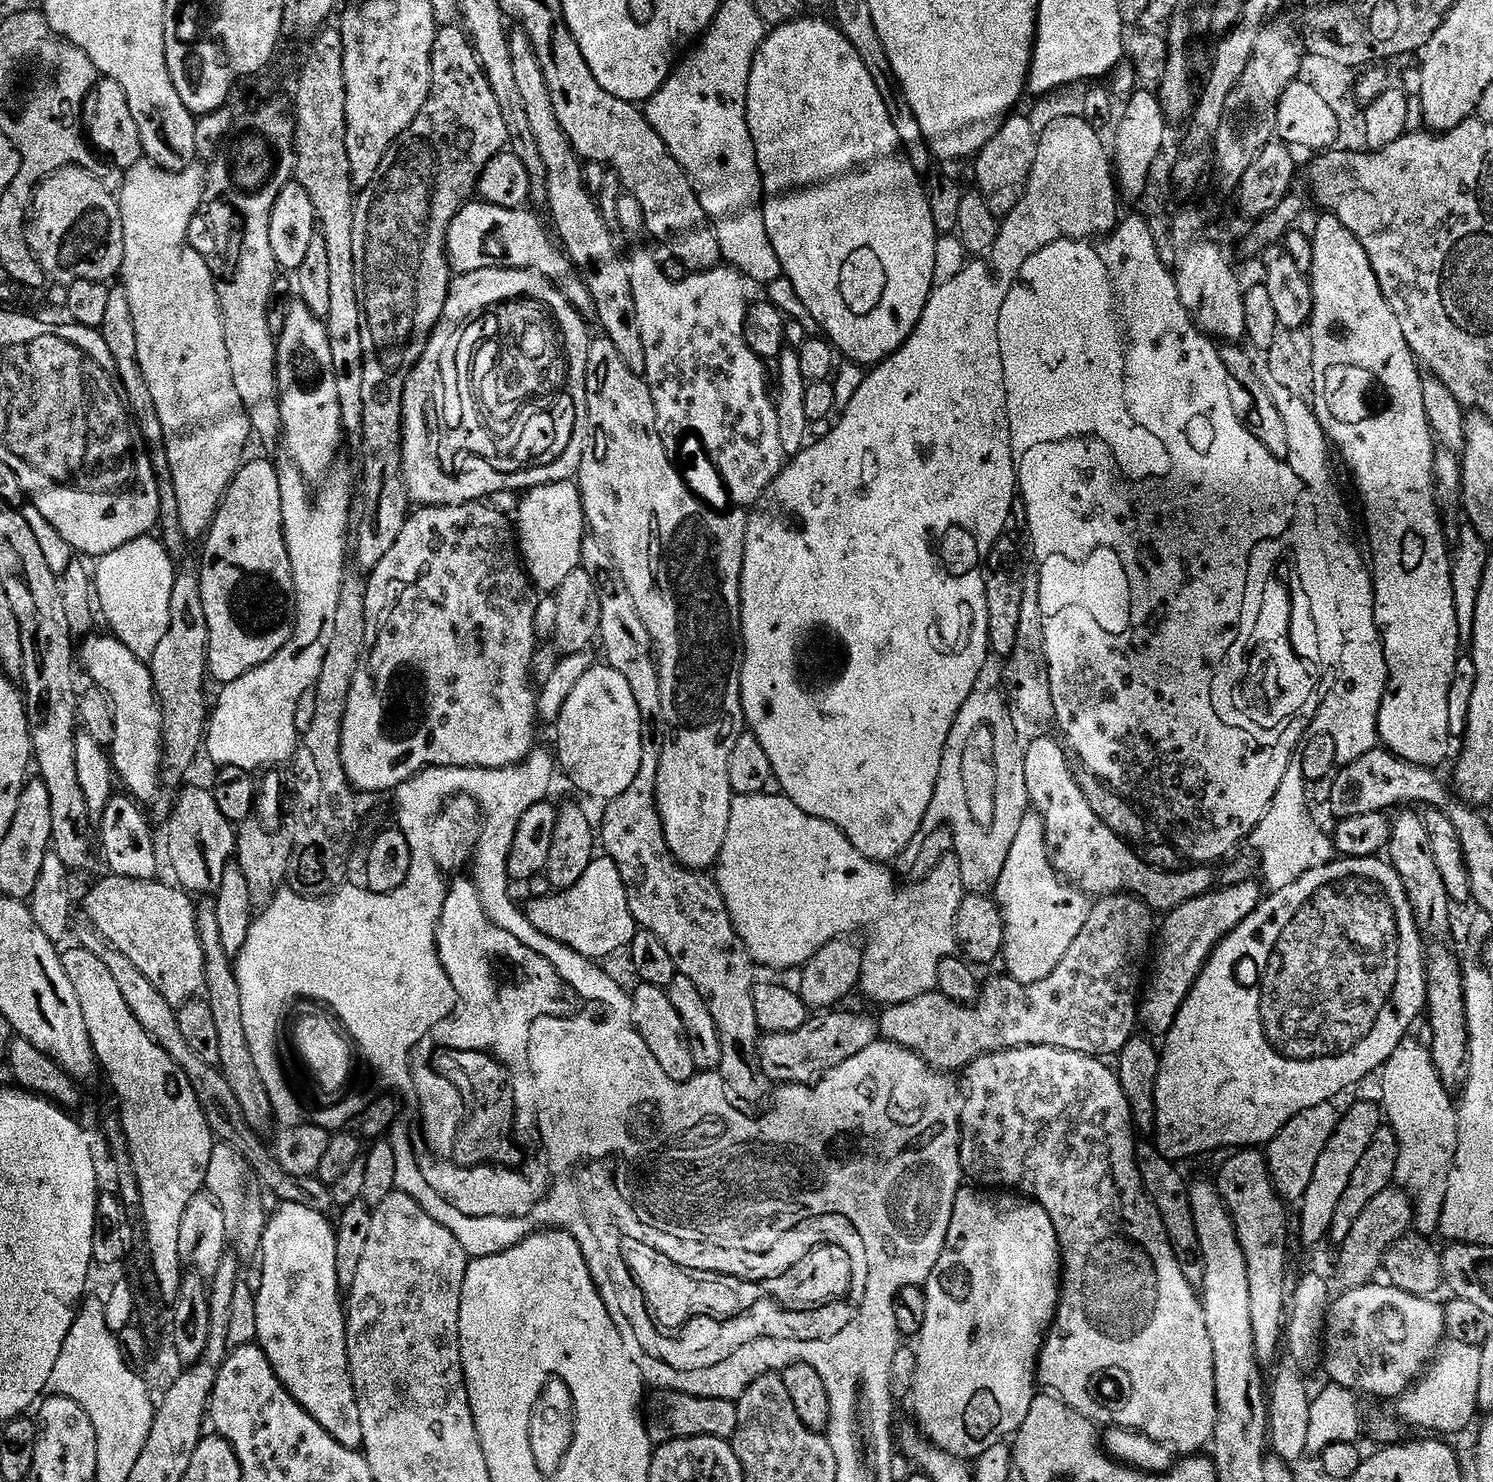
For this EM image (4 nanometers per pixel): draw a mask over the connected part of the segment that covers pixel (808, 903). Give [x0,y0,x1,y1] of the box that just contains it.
[714,794,966,1006]

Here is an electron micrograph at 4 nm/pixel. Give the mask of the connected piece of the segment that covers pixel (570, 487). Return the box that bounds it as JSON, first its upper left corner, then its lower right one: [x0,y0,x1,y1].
[514,478,586,594]

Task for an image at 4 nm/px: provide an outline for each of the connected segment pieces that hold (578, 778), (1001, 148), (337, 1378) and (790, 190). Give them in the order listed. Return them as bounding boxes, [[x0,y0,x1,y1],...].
[[554,666,646,802],[976,114,1038,218],[255,1203,364,1449],[746,16,938,366]]

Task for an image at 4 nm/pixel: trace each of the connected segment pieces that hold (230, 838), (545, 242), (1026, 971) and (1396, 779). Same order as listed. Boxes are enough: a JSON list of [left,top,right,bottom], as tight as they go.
[[168,787,237,894],[449,202,596,321],[994,810,1091,985],[1330,747,1475,828]]

